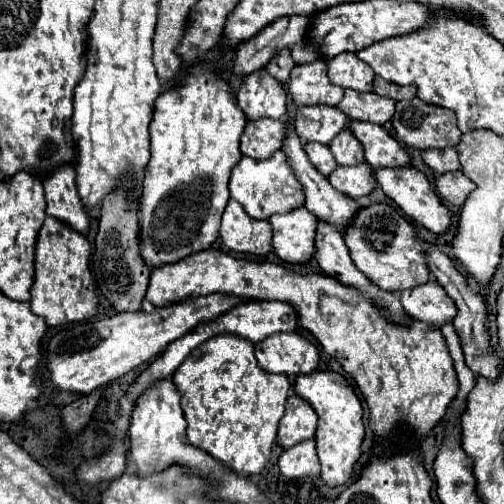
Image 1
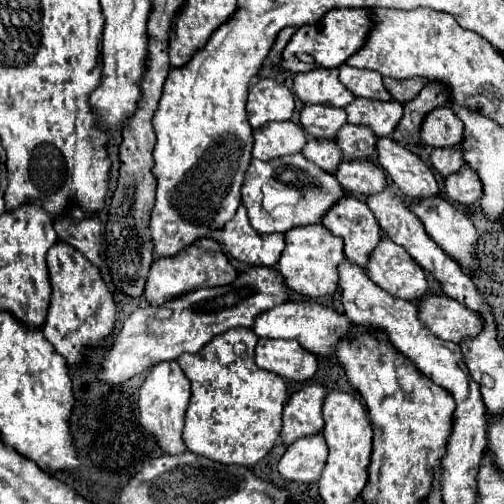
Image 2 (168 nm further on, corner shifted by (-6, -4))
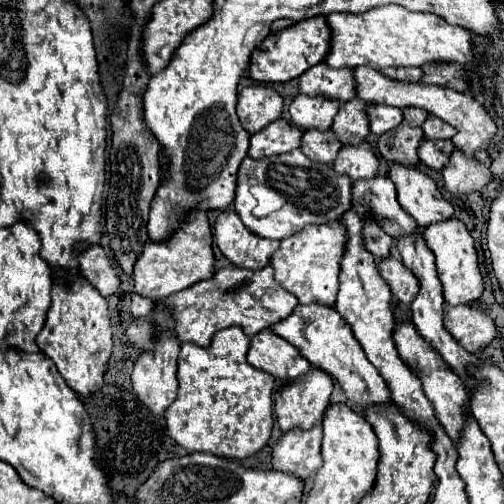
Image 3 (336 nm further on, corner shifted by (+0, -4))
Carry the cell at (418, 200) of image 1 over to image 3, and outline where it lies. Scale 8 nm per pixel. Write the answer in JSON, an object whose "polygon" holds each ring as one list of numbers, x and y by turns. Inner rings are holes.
{"polygon":[[448,218,434,226,426,226,426,230,420,230,420,234,436,258,436,268,438,268,438,276,444,288,446,304,458,306,458,304,470,304,472,300,478,300,484,290,484,280,478,268,474,238,470,236,464,222,458,218]]}

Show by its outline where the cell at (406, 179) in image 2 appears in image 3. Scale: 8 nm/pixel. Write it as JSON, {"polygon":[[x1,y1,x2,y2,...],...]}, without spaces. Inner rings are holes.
{"polygon":[[394,162,390,164,388,176,396,184,400,206,418,222,418,228,454,216,450,202,444,200,434,180,424,172]]}

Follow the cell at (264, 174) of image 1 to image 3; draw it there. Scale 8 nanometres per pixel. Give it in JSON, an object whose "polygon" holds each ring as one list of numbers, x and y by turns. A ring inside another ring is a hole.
{"polygon":[[292,150,292,152,280,154,280,156,262,158,262,160,254,160,254,158,248,156,240,164,234,208,236,208,238,216,242,218,244,226,250,232,254,232,256,236,262,236,262,238,282,240,286,236,296,234,306,224,330,224,330,222,336,222,346,210,352,208,350,190,352,190,352,182,346,176,338,176,332,170,332,166,328,166,328,164,318,164,318,162,308,160,300,150],[248,170,254,170,254,176,250,176],[256,182,276,188,280,194,284,194,290,200,282,206,282,210,274,212,272,216,256,218,252,214,252,208,254,208,256,200,250,194,250,186,256,184]]}

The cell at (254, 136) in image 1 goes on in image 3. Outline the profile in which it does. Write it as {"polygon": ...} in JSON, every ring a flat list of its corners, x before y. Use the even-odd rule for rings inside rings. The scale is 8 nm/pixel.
{"polygon":[[280,118,250,136,248,156,260,160,266,156,290,152,294,148,300,148,300,138,302,138,300,128,294,126,292,122]]}

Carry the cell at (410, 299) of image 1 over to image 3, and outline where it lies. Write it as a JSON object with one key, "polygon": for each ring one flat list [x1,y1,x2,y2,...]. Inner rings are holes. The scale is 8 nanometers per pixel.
{"polygon":[[462,304,462,306,446,306,444,326,452,334,452,338,466,350,476,354,480,348,490,344,496,334,494,320,484,312]]}

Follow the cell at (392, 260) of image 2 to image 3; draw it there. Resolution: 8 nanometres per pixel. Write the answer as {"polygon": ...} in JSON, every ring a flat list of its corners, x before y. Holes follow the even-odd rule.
{"polygon":[[388,256,388,258,380,260,378,272,386,280,386,284,392,290,392,296,398,302,408,306,416,298,416,294,420,290,418,280,410,270,406,270,406,266,402,266,402,260,398,256]]}

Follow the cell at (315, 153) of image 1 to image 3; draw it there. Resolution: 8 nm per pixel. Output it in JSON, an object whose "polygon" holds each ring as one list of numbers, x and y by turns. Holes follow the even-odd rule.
{"polygon":[[306,130,302,136,302,152,314,162,332,164,334,158,338,156,340,148,342,148,342,144,338,142,338,138,332,130,326,130,326,132]]}

